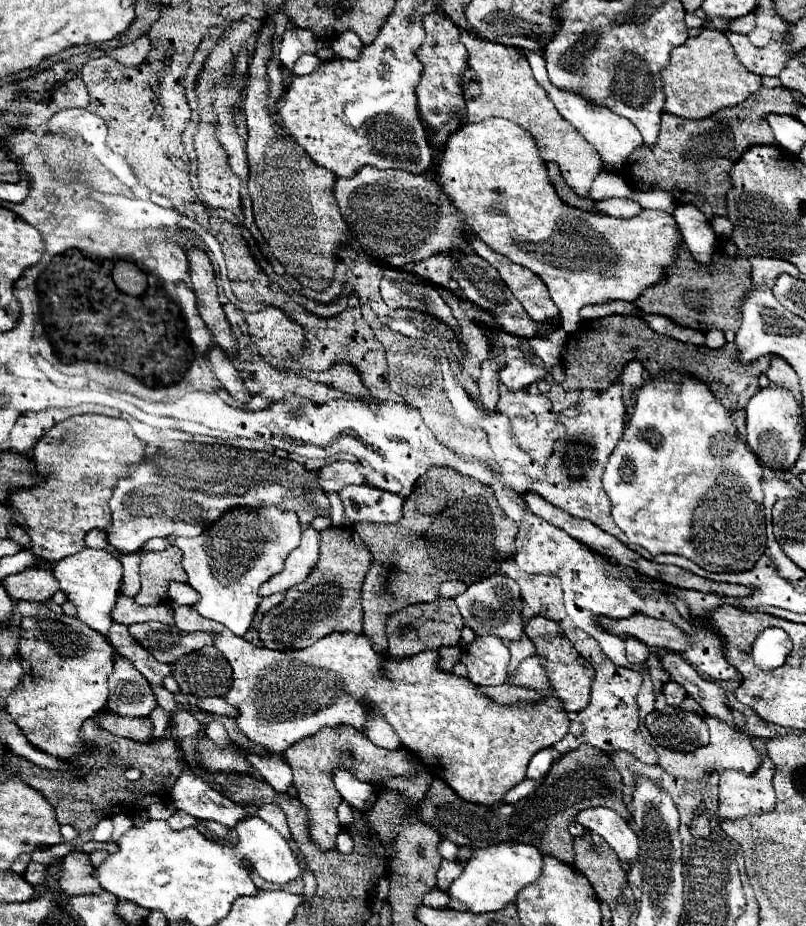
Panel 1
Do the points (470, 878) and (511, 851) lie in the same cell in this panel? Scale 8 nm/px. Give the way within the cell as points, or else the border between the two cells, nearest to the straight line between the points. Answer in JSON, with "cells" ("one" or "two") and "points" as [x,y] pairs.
{"cells":"one","points":[[492,872]]}

